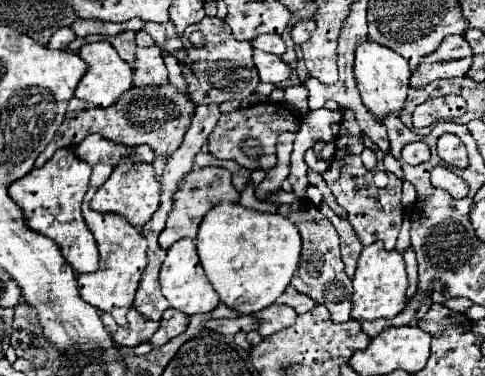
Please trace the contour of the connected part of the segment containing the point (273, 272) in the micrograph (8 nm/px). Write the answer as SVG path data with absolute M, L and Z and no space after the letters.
M232 202L208 210L196 244L200 264L222 304L240 314L260 312L276 302L296 272L302 248L296 226L284 216L250 210Z

